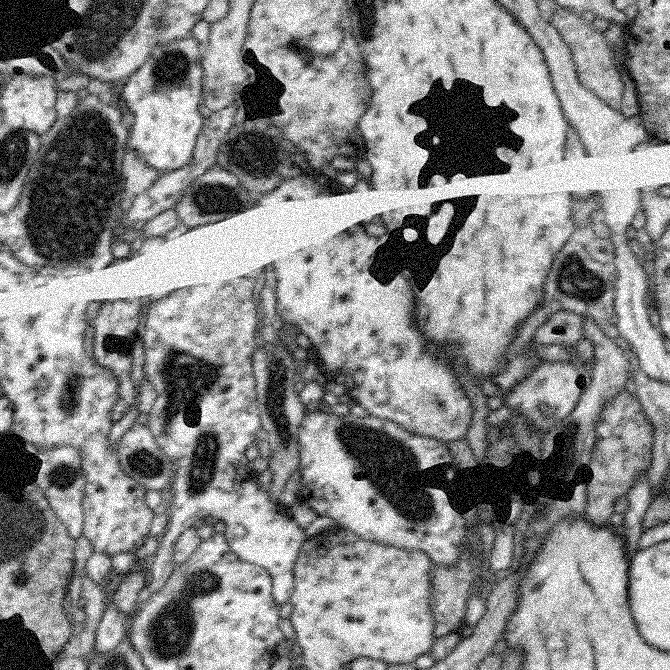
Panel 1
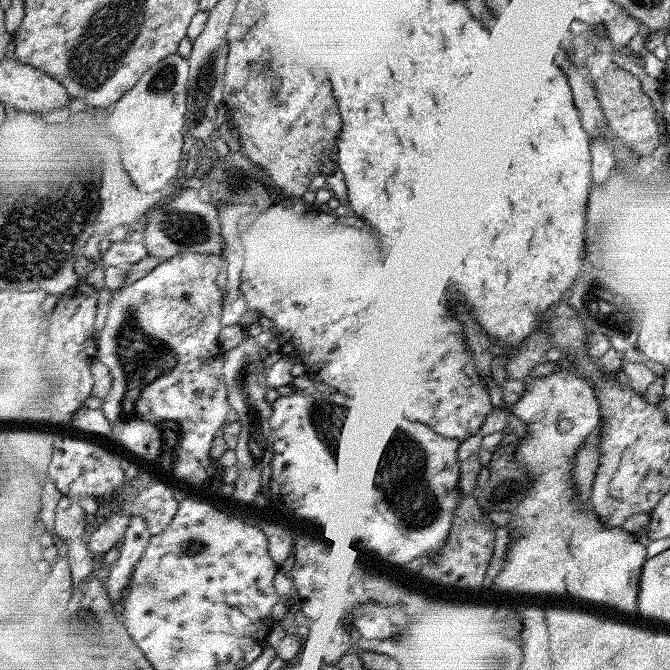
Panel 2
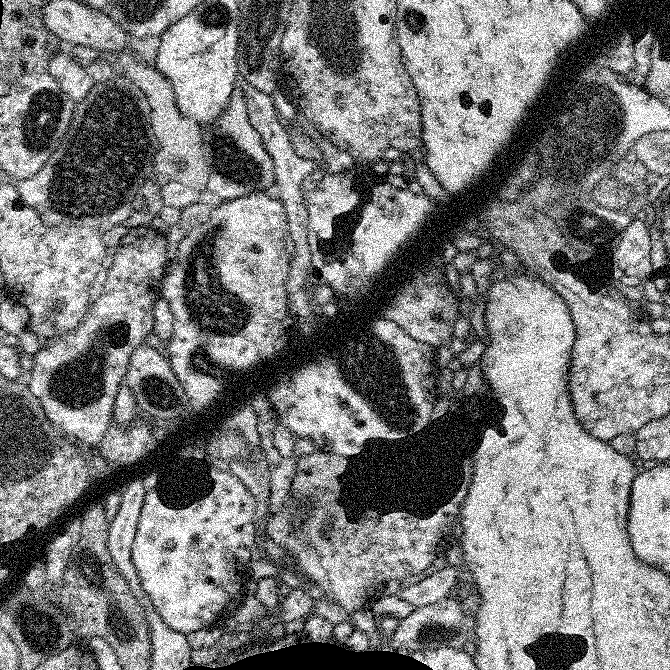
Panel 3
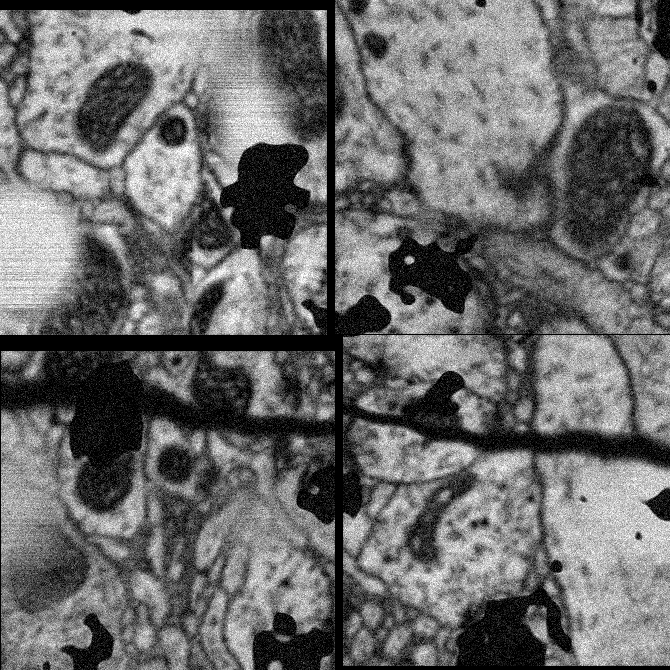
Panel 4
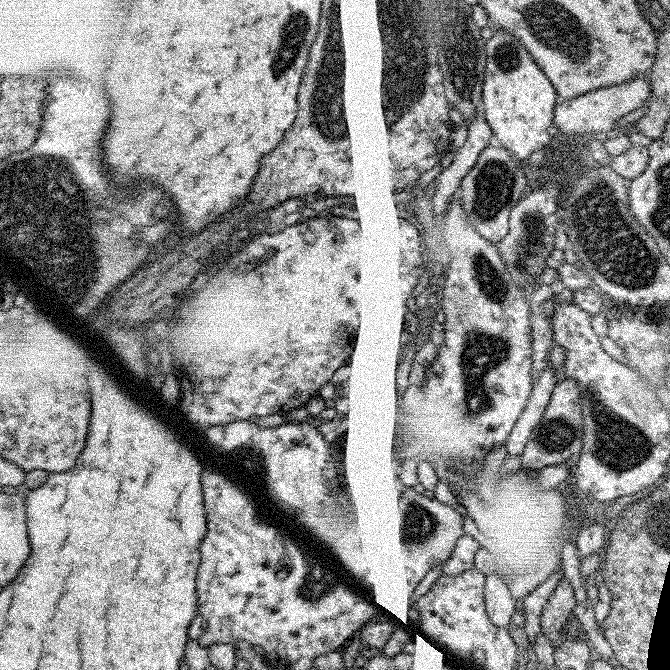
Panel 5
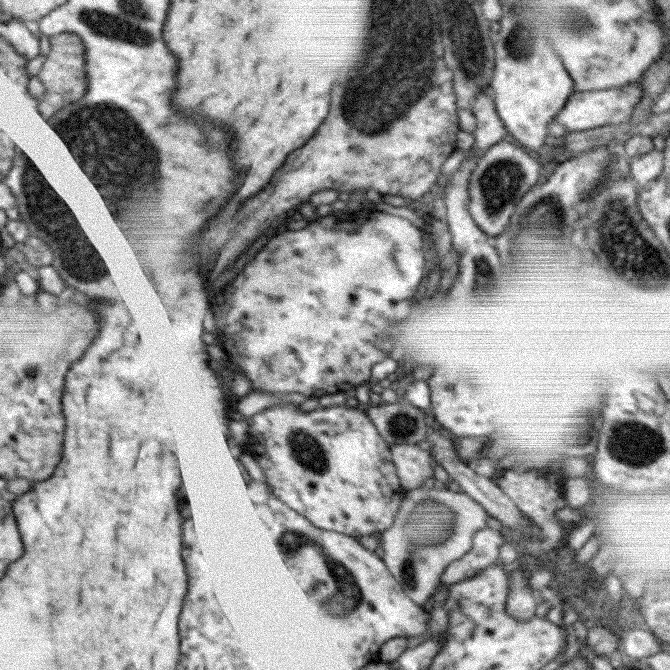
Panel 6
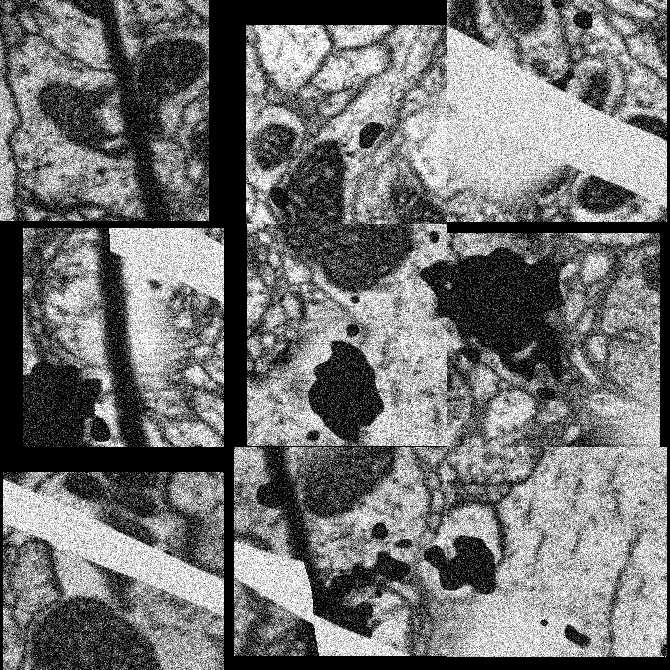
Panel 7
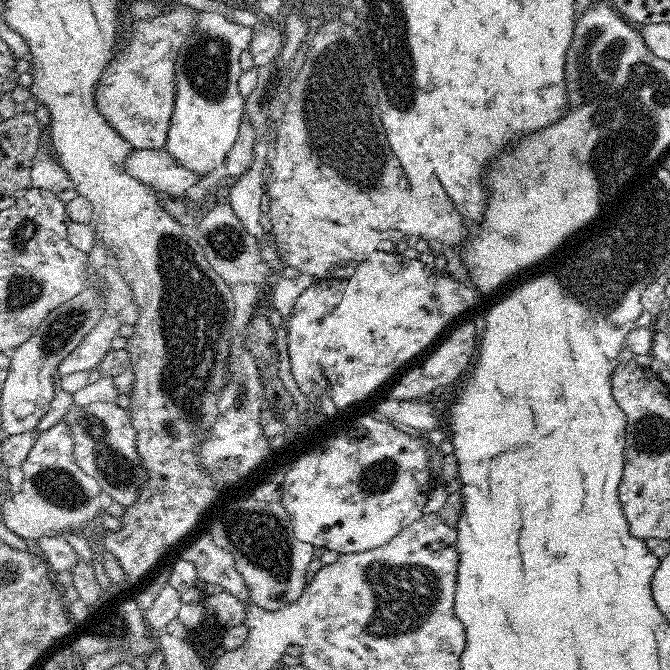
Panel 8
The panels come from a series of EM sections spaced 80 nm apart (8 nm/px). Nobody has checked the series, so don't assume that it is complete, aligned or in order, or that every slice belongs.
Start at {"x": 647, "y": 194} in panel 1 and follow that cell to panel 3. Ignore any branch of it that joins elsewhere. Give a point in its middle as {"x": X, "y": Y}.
{"x": 663, "y": 153}

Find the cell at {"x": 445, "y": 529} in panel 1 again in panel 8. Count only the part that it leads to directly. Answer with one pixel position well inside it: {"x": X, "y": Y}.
{"x": 363, "y": 479}

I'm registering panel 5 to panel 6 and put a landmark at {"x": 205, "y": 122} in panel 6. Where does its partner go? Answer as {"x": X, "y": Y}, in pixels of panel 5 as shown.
{"x": 157, "y": 165}

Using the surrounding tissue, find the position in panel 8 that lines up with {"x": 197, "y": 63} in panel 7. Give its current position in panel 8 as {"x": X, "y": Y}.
{"x": 231, "y": 530}

